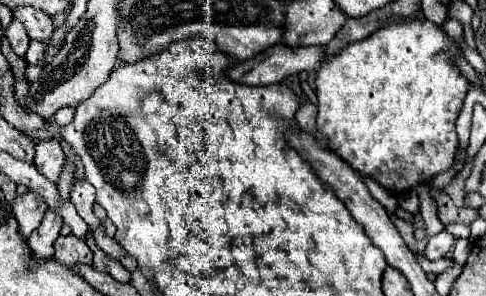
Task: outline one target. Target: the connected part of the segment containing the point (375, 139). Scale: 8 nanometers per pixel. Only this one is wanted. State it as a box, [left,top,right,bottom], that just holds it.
[316,18,470,196]

